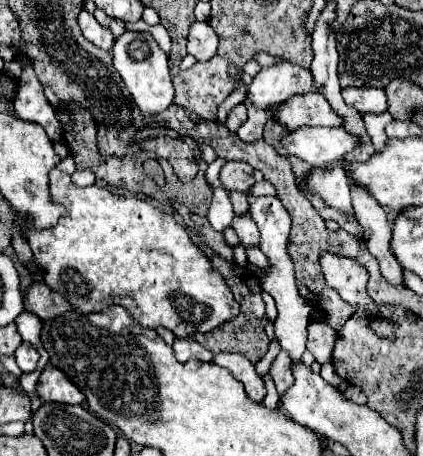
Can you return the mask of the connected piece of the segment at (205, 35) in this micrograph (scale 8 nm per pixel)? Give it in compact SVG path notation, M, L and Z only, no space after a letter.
M195 22L187 36L187 52L199 62L209 60L217 52L217 34L207 22Z

